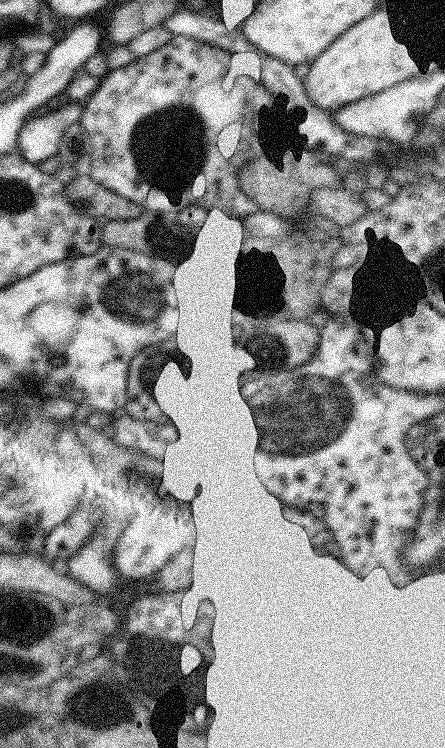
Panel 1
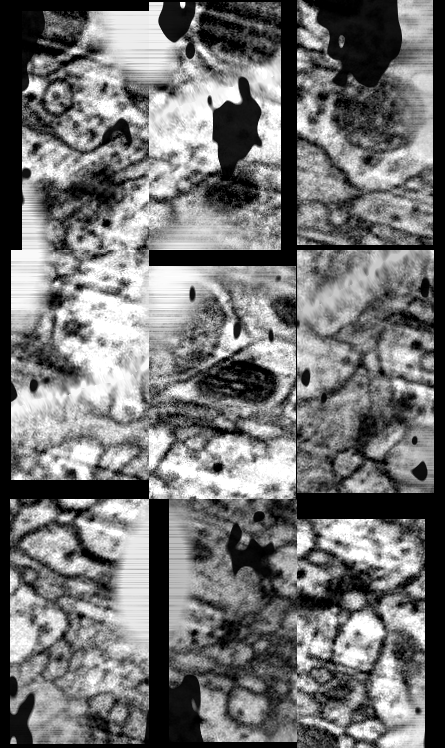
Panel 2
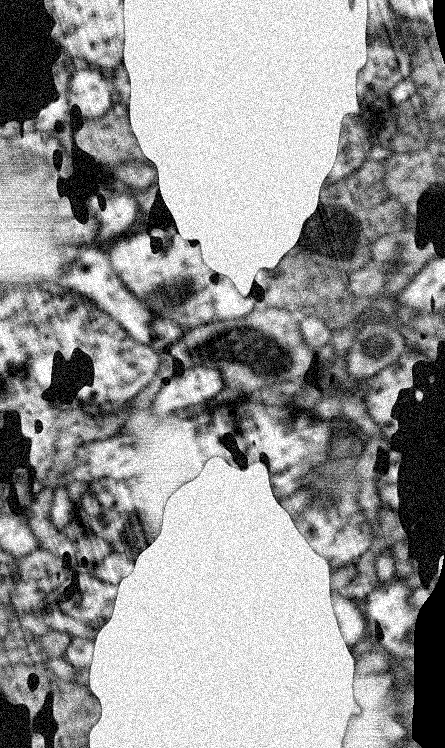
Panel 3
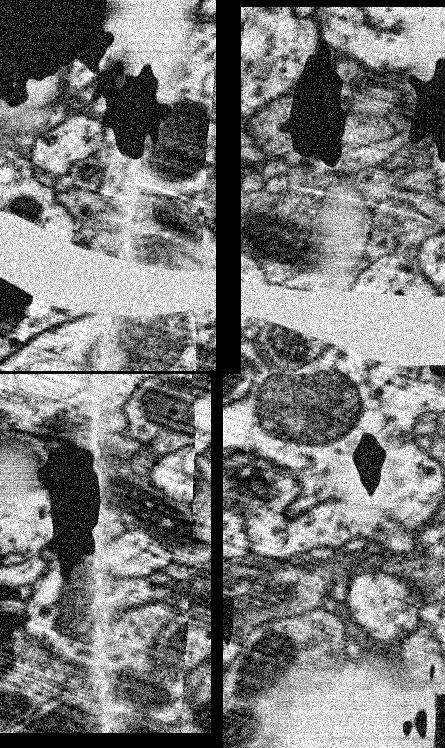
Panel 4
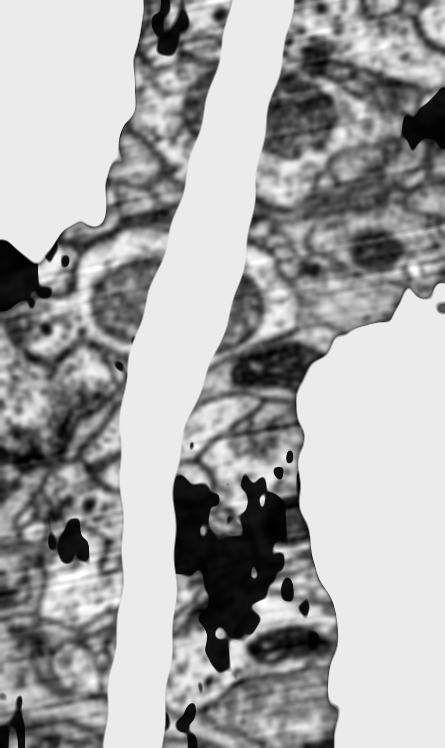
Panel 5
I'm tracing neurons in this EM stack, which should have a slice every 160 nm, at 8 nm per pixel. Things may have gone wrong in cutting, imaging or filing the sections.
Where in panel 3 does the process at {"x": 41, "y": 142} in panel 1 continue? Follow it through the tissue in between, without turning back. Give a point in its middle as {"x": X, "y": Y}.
{"x": 89, "y": 91}

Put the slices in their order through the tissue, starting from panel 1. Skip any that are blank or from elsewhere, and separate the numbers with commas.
1, 4, 2, 5, 3

